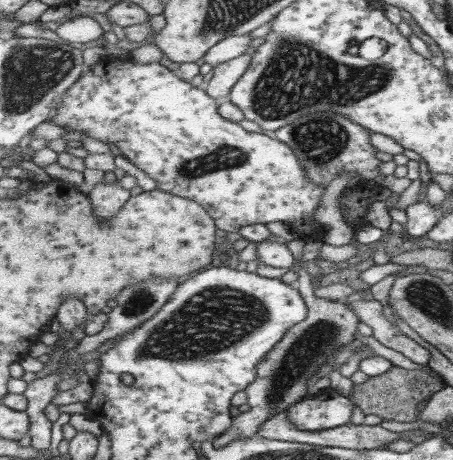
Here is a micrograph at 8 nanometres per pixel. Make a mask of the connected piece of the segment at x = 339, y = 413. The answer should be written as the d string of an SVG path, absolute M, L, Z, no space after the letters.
M331 387L289 408L290 418L299 426L299 429L305 431L321 431L349 424L351 413L353 413L351 401L342 394L337 395L335 389Z

